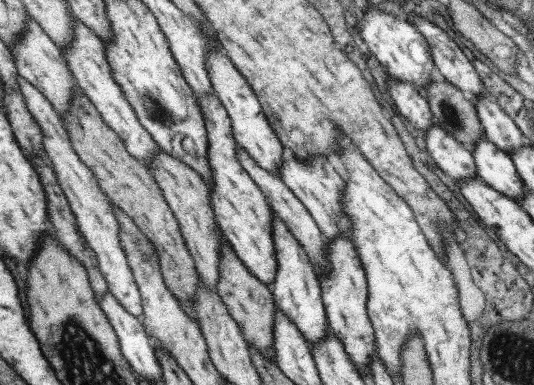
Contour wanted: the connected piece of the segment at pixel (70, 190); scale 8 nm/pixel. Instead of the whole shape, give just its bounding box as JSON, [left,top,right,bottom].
[16,75,144,318]

